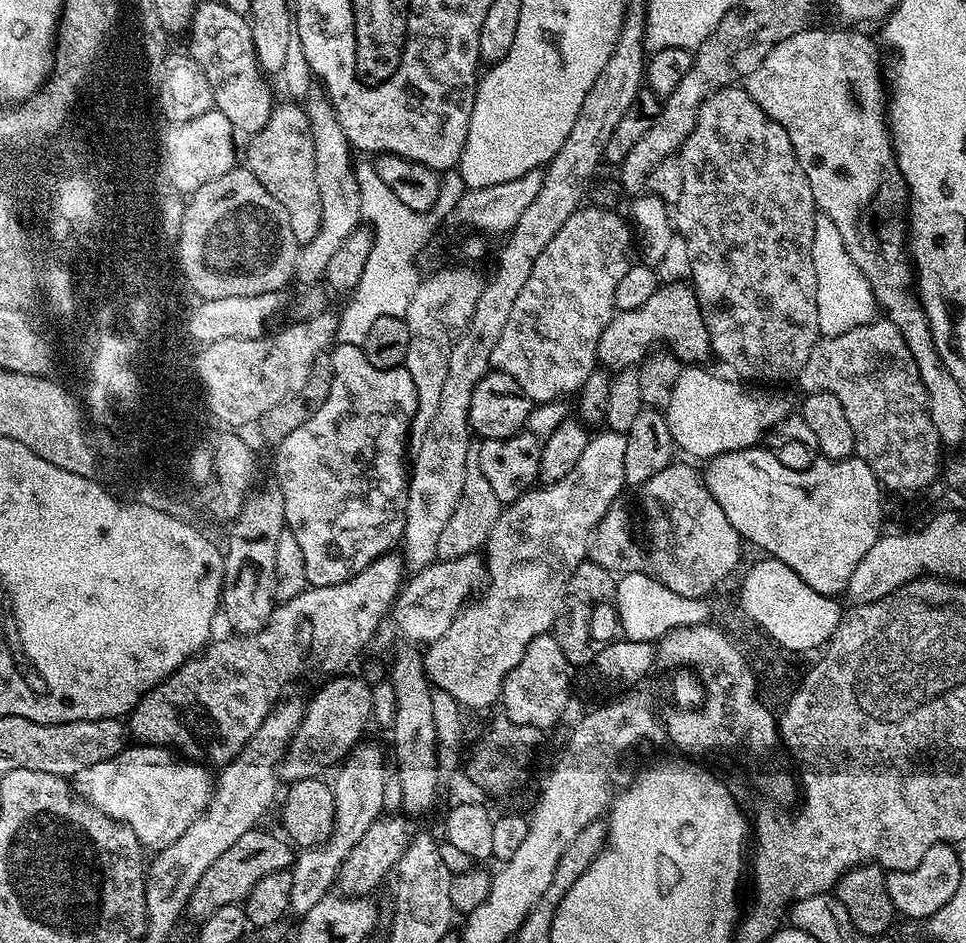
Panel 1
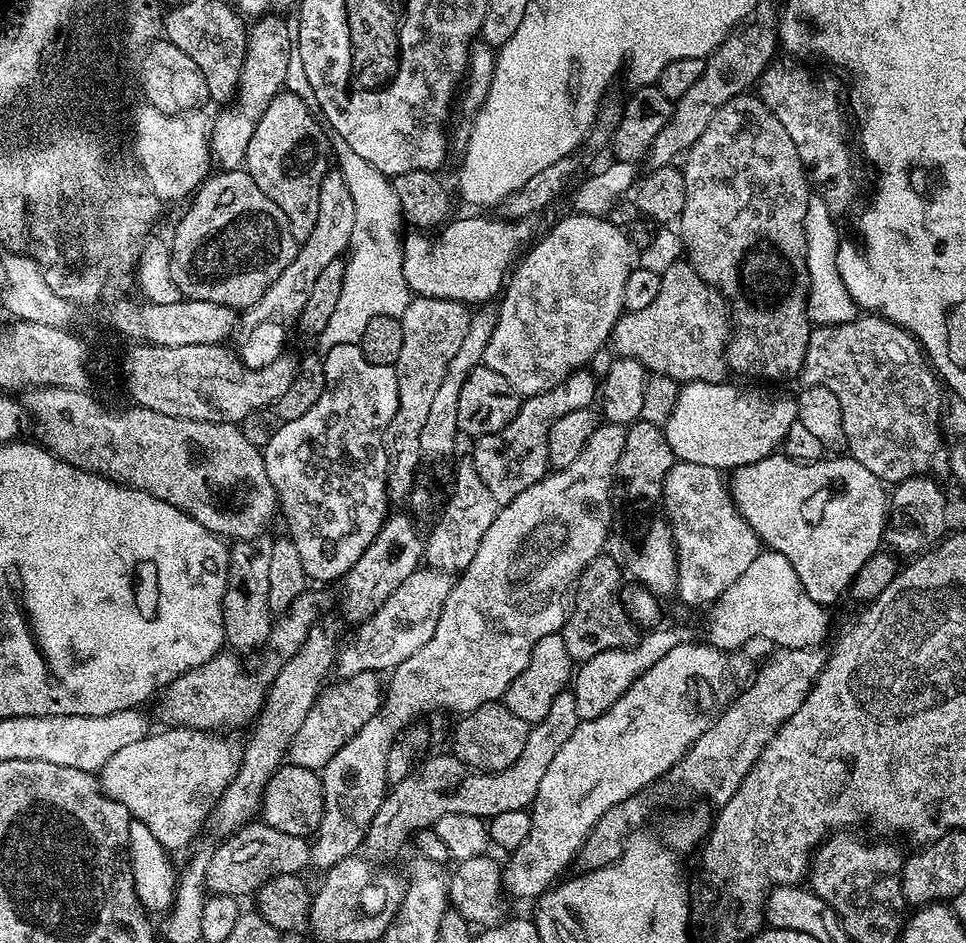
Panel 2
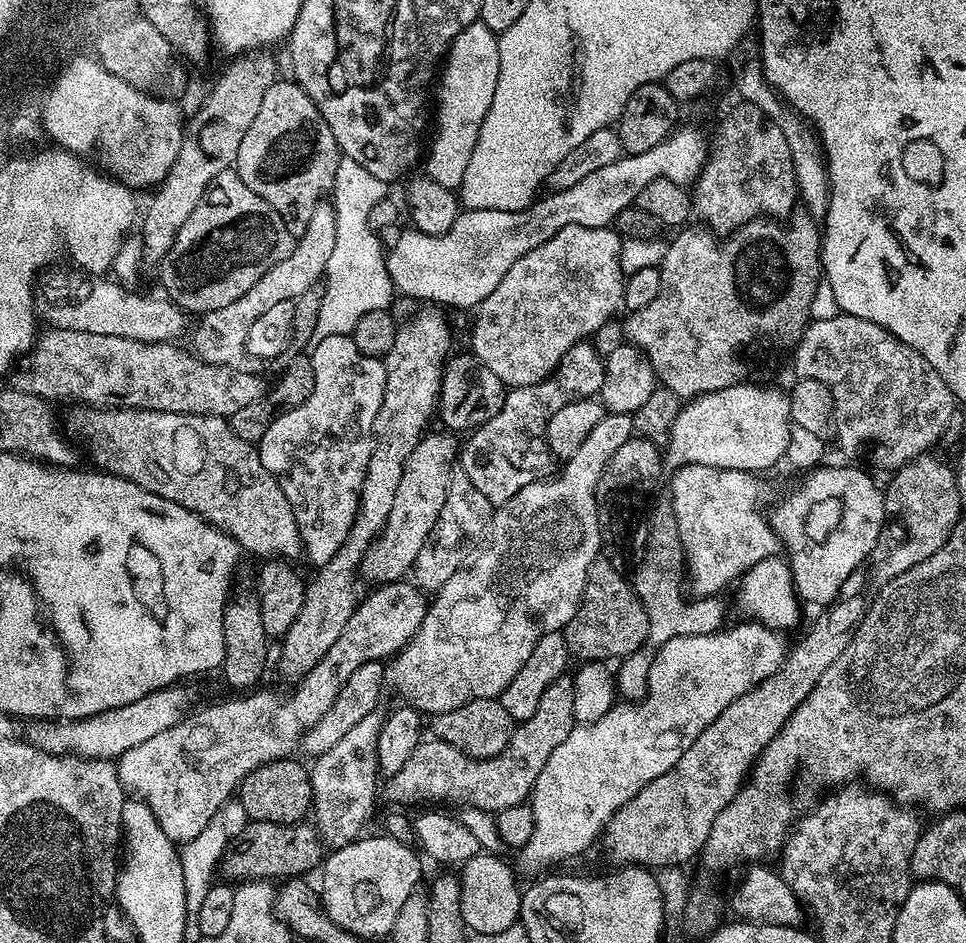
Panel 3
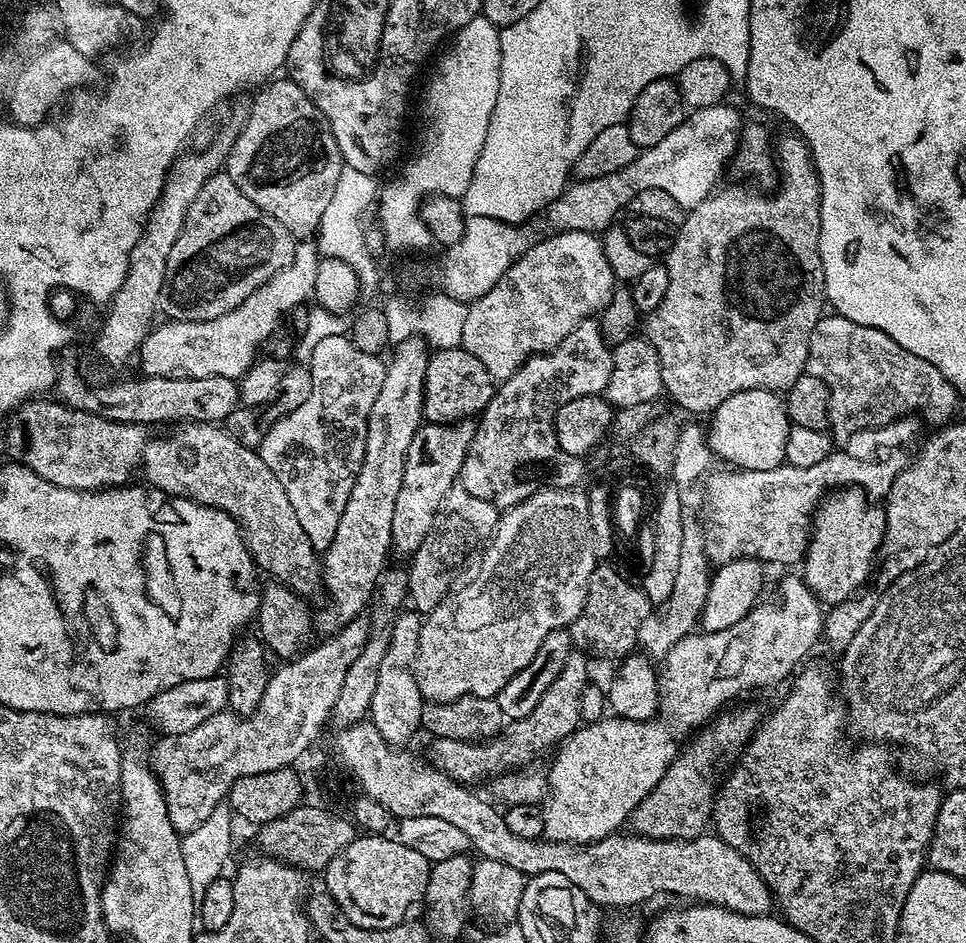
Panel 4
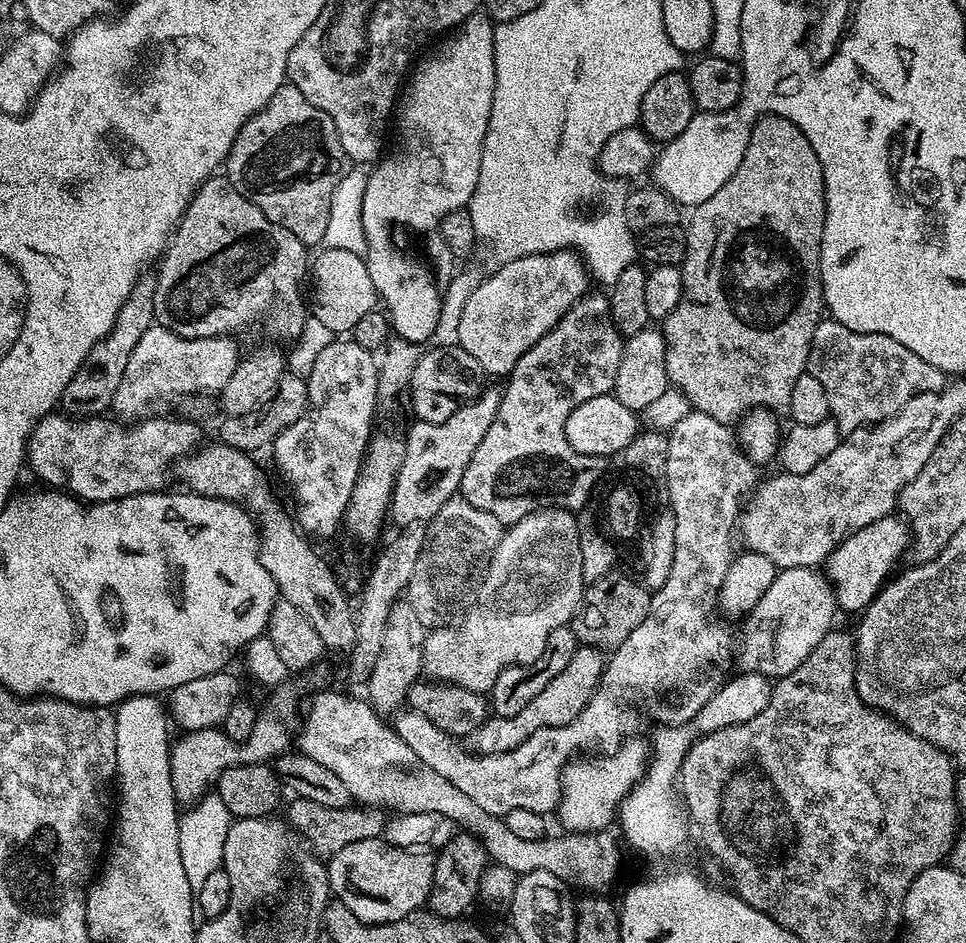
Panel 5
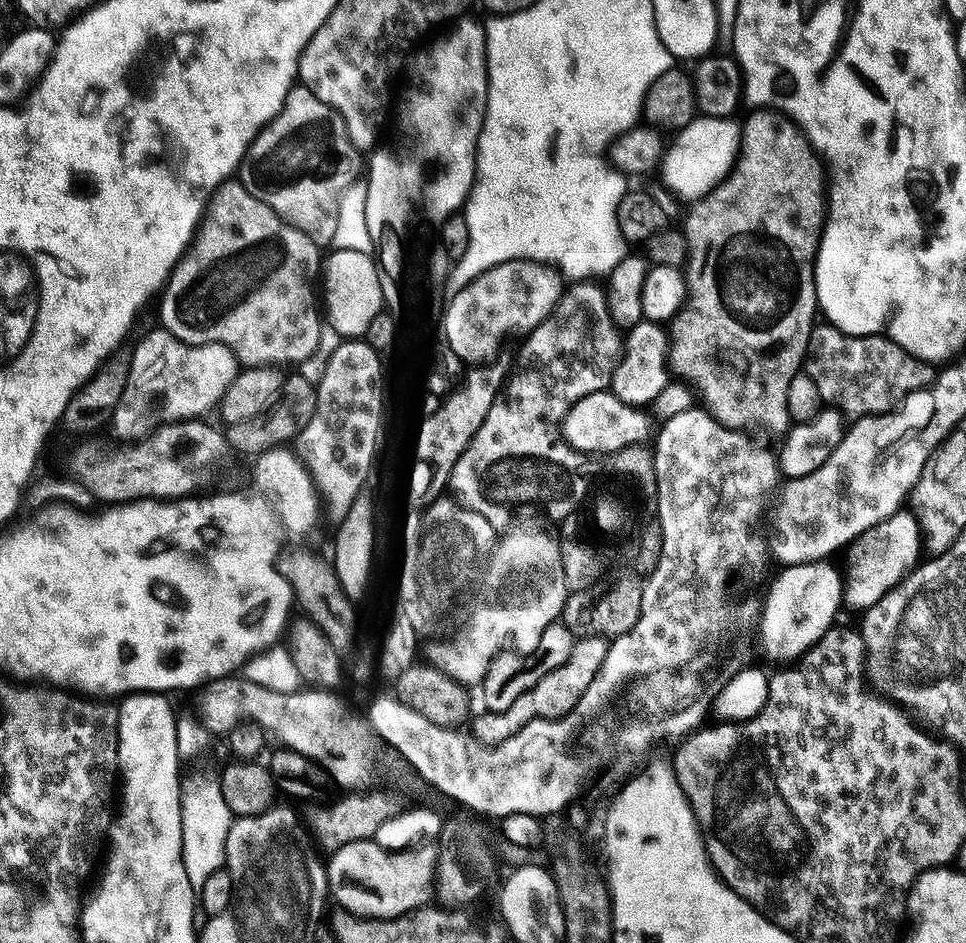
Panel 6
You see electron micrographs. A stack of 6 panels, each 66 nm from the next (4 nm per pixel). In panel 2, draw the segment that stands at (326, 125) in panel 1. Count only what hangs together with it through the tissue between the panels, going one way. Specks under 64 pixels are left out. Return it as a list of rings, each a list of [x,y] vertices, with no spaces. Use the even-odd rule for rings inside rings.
[[[338,170],[327,171],[319,186],[318,215],[310,236],[299,245],[296,256],[290,265],[282,270],[282,274],[271,283],[260,299],[259,307],[270,320],[280,325],[291,327],[297,325],[301,311],[309,296],[309,290],[322,269],[330,261],[341,257],[350,242],[350,234],[354,226],[354,202],[350,198],[350,190],[346,190],[346,182]]]

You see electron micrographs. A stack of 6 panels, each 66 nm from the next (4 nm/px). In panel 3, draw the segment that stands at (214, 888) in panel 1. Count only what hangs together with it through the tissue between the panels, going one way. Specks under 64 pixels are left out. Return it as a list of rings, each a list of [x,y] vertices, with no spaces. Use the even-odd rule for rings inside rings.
[[[253,820],[245,823],[240,837],[227,845],[223,859],[220,861],[219,871],[225,872],[227,879],[232,882],[247,882],[250,880],[279,881],[281,878],[300,878],[311,868],[319,869],[326,855],[326,845],[320,839],[320,833],[311,823],[279,824],[278,822],[264,822]]]

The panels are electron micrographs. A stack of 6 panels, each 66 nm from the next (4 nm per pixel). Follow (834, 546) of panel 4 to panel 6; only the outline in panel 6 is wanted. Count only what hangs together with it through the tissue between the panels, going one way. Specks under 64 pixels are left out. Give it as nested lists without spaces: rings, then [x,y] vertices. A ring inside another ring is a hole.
[[[901,510],[878,522],[869,532],[865,532],[858,541],[860,552],[852,556],[852,561],[846,568],[844,581],[844,604],[847,607],[867,610],[882,599],[887,592],[899,584],[921,559],[922,533],[920,523],[911,510]]]

